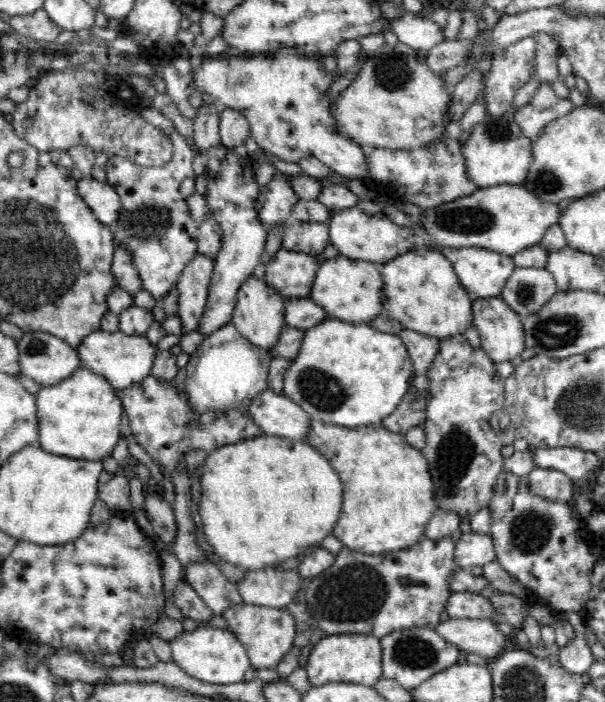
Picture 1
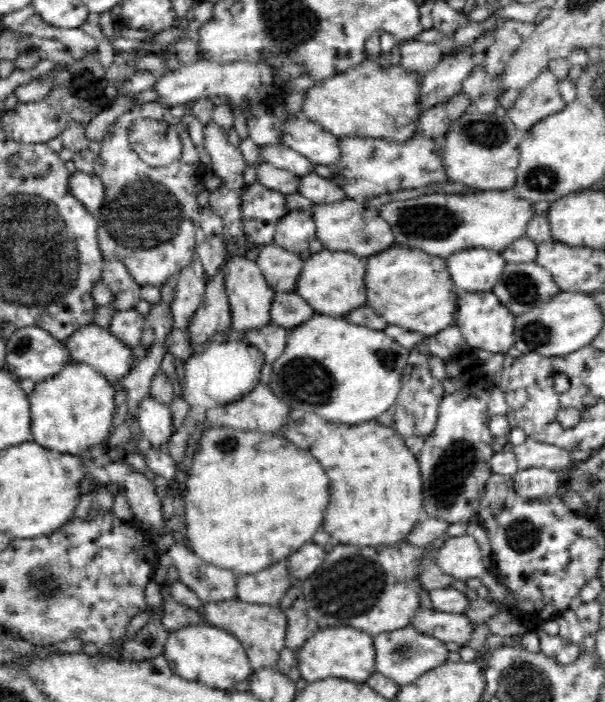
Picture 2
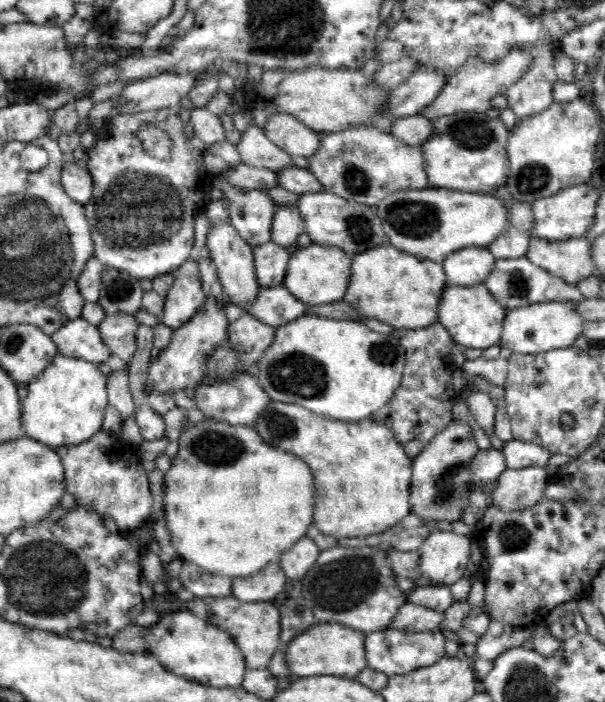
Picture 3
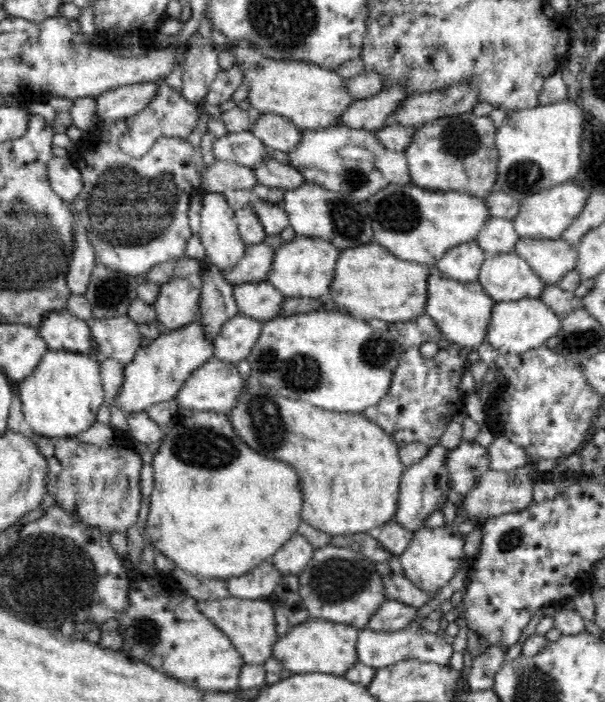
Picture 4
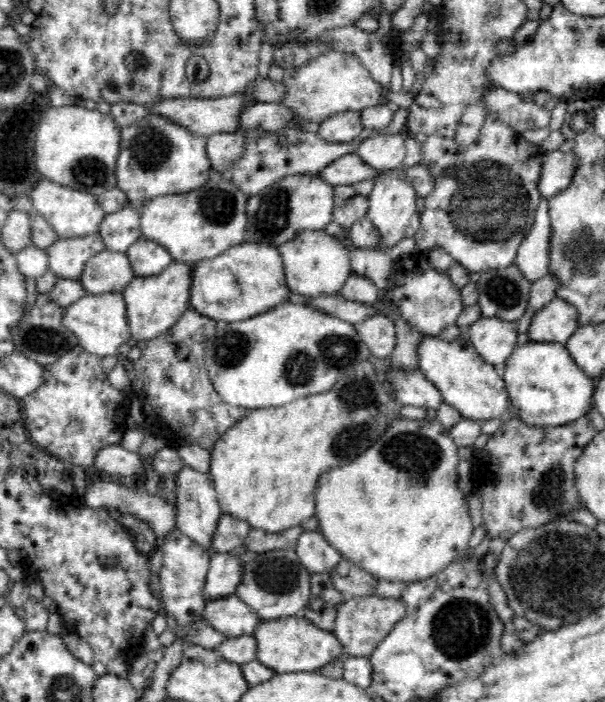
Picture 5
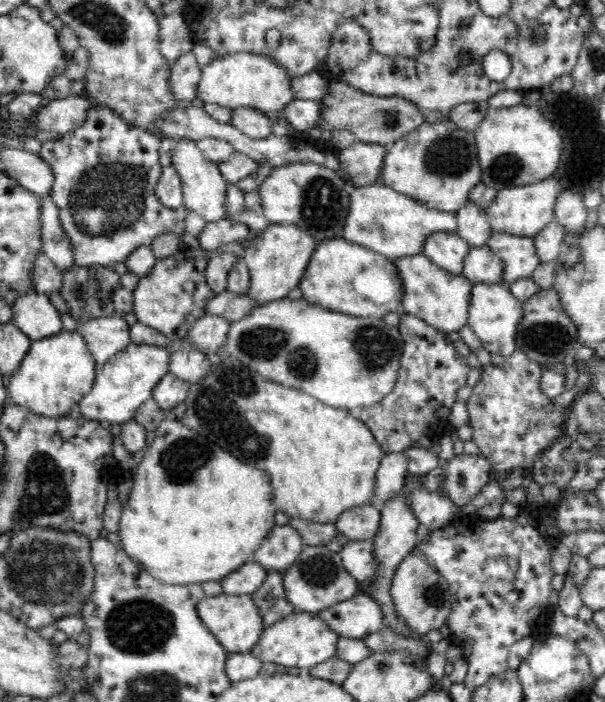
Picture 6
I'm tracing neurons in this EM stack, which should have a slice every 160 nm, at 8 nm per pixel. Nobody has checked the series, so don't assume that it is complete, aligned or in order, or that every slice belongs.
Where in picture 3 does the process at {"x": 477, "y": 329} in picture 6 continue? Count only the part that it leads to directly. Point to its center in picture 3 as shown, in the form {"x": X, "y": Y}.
{"x": 535, "y": 328}

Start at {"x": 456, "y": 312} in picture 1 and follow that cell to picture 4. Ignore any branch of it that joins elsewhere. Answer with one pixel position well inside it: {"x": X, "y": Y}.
{"x": 369, "y": 283}

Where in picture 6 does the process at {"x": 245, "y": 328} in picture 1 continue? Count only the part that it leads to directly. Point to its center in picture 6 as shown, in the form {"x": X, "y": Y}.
{"x": 204, "y": 189}

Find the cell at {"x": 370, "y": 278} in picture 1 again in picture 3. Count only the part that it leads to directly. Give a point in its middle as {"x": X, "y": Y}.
{"x": 316, "y": 275}

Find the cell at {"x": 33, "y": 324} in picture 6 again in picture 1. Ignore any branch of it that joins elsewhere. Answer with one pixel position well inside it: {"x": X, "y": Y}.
{"x": 124, "y": 361}

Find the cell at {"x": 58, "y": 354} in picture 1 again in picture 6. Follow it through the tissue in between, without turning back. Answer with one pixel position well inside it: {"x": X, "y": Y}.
{"x": 6, "y": 346}

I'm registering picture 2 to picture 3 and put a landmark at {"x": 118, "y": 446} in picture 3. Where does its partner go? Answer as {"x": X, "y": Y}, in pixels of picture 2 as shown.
{"x": 118, "y": 446}

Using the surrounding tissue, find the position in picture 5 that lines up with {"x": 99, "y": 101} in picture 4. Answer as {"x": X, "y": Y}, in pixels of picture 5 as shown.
{"x": 505, "y": 101}

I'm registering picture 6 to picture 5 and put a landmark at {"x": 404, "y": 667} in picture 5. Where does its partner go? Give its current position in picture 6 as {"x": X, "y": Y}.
{"x": 200, "y": 667}

